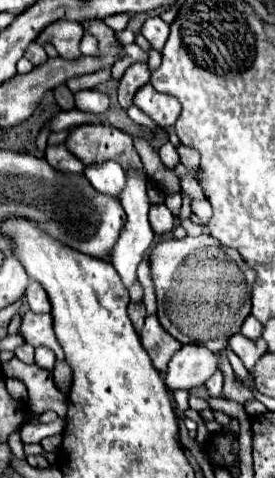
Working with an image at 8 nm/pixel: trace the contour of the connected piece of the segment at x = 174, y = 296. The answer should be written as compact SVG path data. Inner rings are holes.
M202 233L198 237L184 237L184 239L170 239L158 243L150 251L152 261L152 279L158 297L158 319L160 325L180 343L194 343L204 345L212 353L220 353L226 349L228 339L240 333L244 319L250 315L252 309L252 287L256 281L256 271L242 259L242 255L222 245L210 233Z

